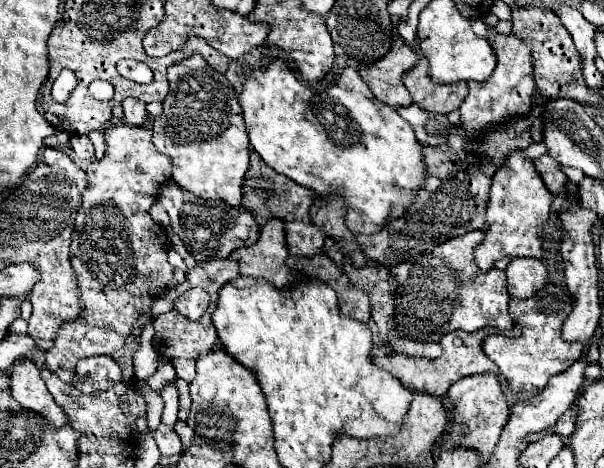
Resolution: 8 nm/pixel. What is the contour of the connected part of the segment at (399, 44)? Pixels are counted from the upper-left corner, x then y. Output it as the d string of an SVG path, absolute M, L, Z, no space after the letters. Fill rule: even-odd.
M396 38L392 50L384 58L376 60L372 66L360 68L358 74L370 86L370 90L378 100L390 106L408 106L412 104L412 98L406 86L402 86L400 78L416 62L418 62L418 54L414 52L414 48L402 42L402 38Z

